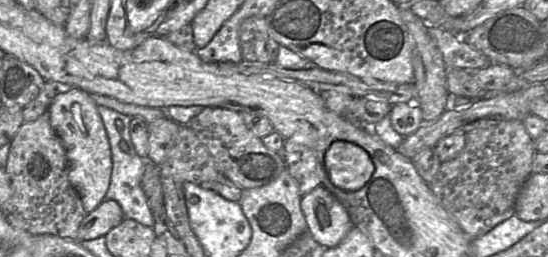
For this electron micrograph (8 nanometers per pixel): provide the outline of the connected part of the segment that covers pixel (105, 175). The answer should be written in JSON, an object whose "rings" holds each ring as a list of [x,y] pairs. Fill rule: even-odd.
{"rings":[[[79,88],[58,93],[49,108],[50,124],[63,144],[68,161],[68,180],[78,193],[87,214],[103,201],[110,186],[113,170],[109,139],[90,93]]]}

